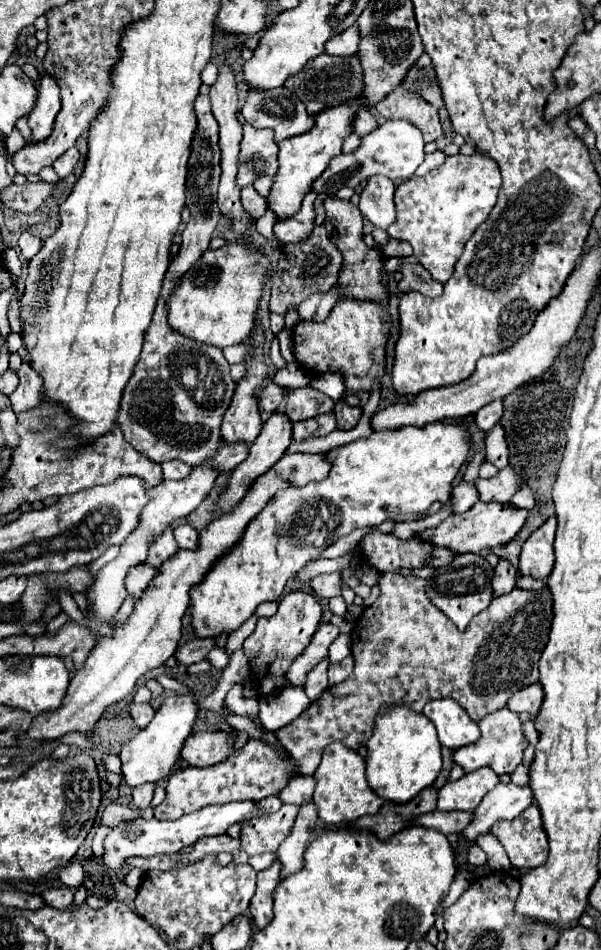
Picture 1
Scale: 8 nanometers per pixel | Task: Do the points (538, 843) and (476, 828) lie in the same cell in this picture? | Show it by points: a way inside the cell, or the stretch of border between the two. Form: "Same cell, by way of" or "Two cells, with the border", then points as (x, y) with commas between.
Two cells, with the border (490, 831), (490, 828), (498, 820), (513, 820), (520, 816), (526, 808), (535, 803)

